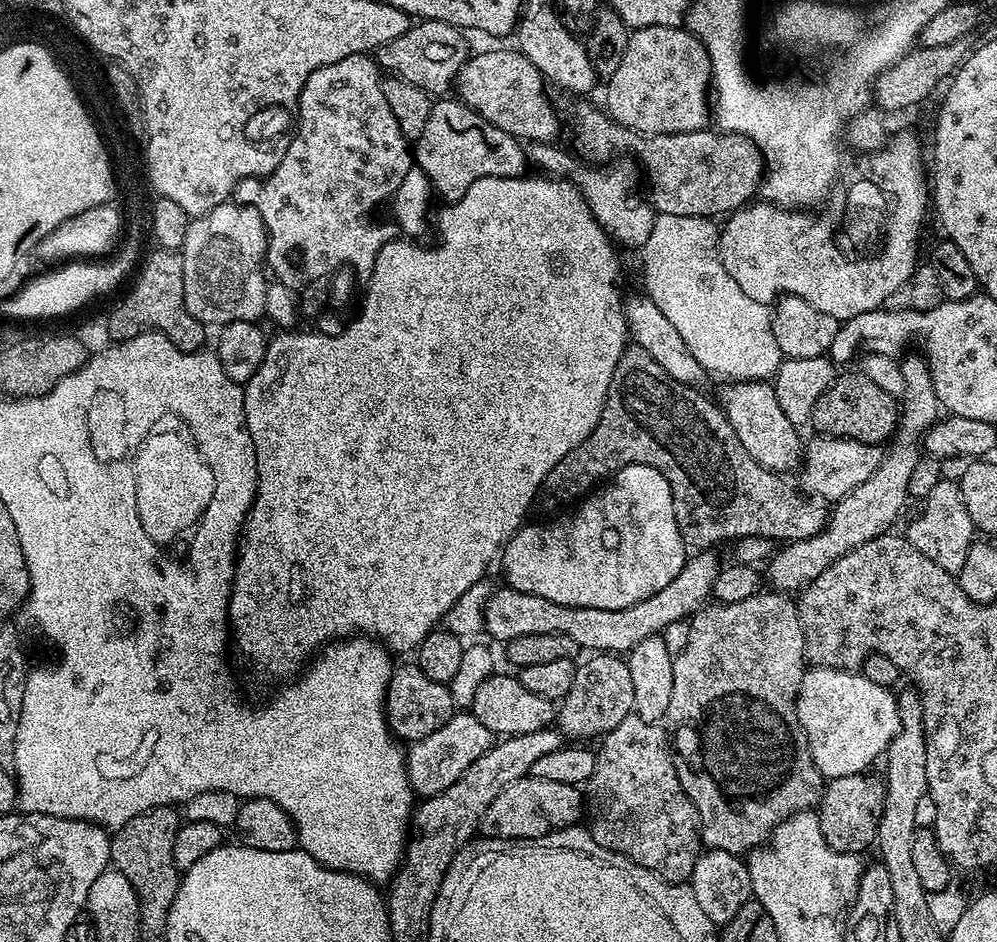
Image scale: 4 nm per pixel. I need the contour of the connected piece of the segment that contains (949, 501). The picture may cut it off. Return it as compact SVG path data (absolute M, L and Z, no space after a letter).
M955 479L940 480L929 490L924 509L913 518L912 525L906 531L906 539L914 546L914 550L926 554L926 558L942 566L942 570L960 573L966 562L966 554L970 554L970 546L974 542L974 529L962 498L962 490Z

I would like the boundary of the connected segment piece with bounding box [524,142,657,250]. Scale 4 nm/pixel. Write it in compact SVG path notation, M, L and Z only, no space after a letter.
M528 142L524 144L524 154L531 165L534 163L540 167L537 169L541 173L571 180L584 196L594 218L617 245L625 244L628 248L643 249L646 238L650 238L650 230L654 230L657 213L642 195L642 172L637 161L632 158L617 158L603 166L597 166L577 158L567 147L559 148L558 145L556 142Z

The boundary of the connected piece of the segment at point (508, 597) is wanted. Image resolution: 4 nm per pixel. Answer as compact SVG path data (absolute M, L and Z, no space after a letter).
M700 550L689 555L674 582L662 586L658 594L622 610L562 606L558 602L550 602L550 598L538 598L538 594L526 594L507 586L497 587L484 607L484 632L501 642L530 634L557 632L569 636L577 649L589 648L587 651L592 654L627 654L642 642L642 638L661 635L670 622L687 620L709 603L714 578L722 567L721 561L716 561L716 554L712 550Z

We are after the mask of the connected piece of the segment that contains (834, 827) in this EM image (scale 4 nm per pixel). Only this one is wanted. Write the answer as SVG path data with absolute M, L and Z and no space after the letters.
M873 774L843 776L828 780L824 786L824 795L820 797L818 815L822 826L822 838L834 850L864 854L877 843L880 815L883 812L885 781Z

